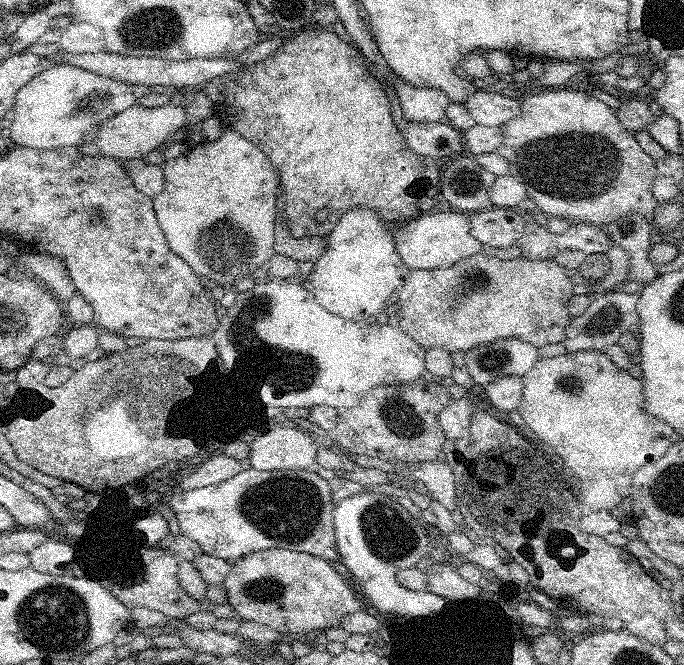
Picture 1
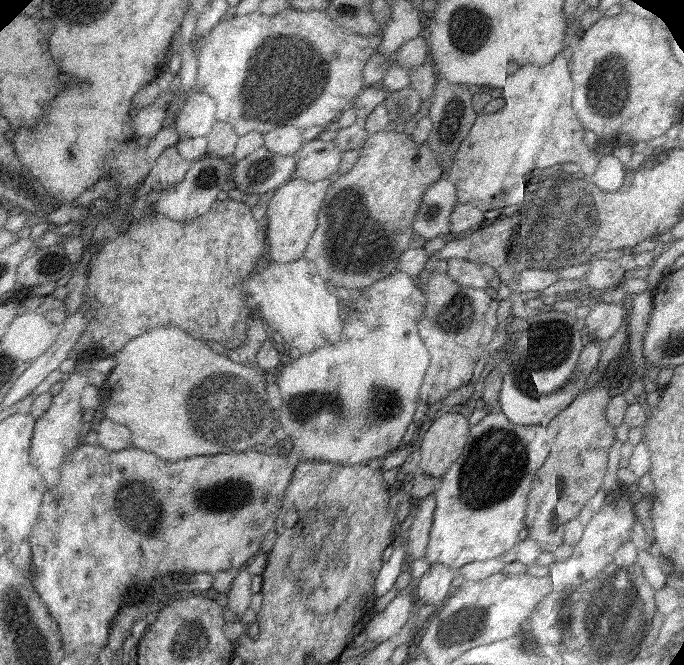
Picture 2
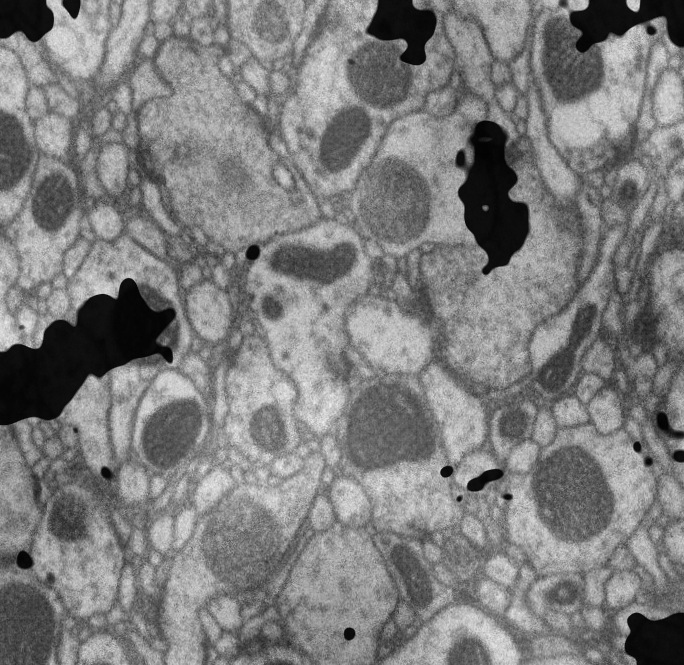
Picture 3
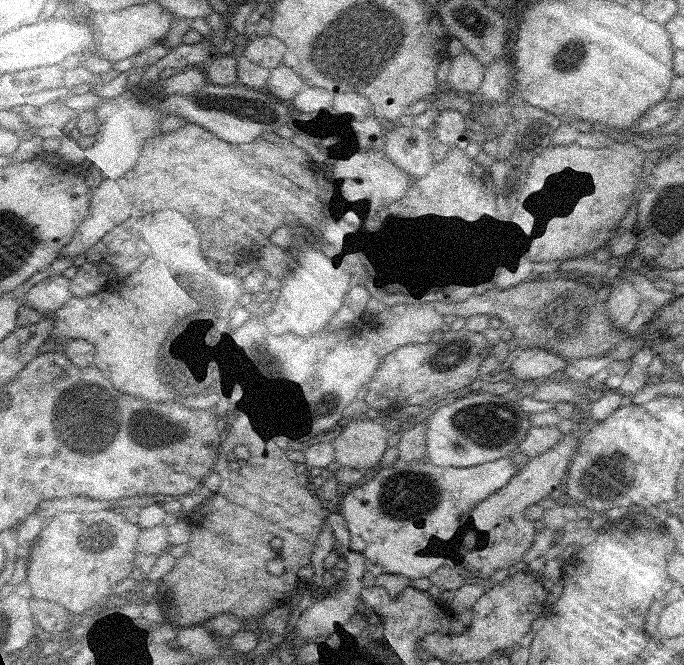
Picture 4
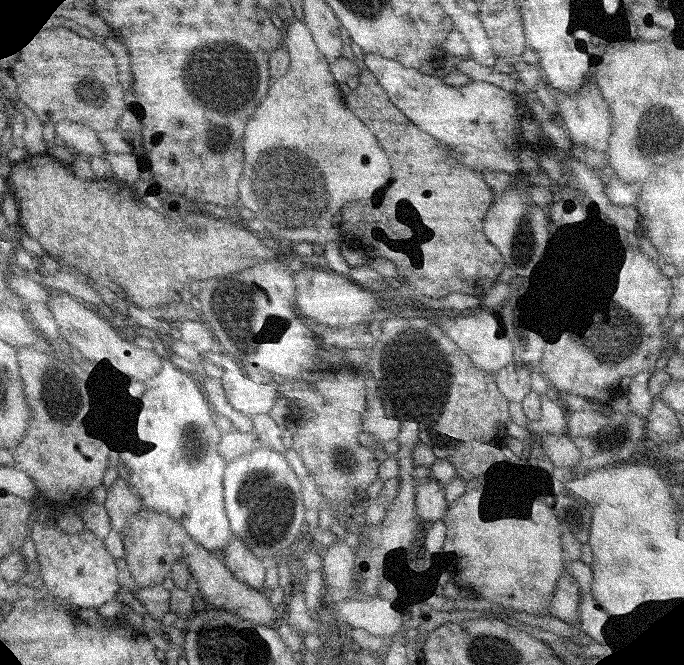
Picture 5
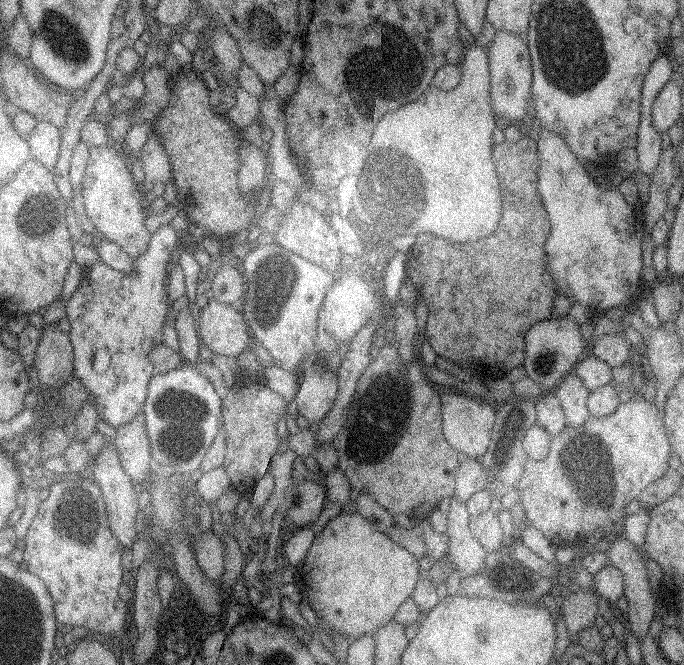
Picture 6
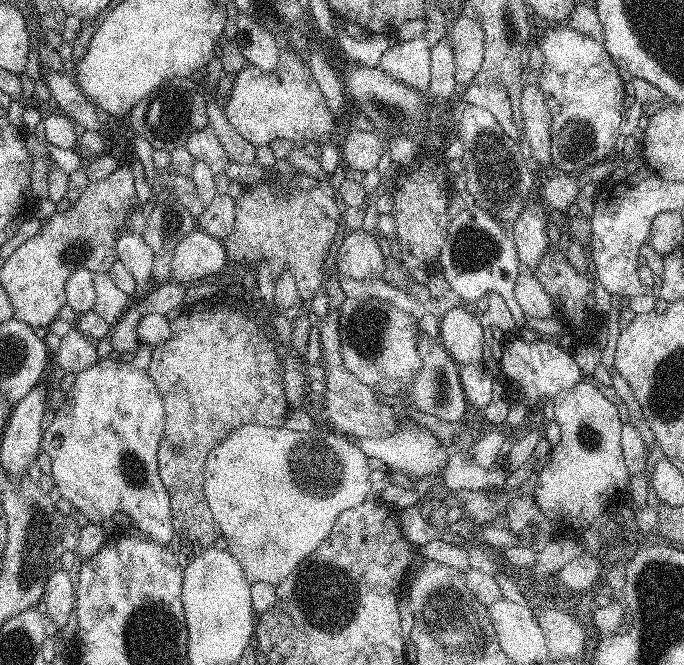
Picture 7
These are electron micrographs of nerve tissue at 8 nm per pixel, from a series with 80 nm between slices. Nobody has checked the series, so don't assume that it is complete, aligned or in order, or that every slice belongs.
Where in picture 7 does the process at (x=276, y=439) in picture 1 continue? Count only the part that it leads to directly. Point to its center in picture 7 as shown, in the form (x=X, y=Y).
(x=462, y=337)

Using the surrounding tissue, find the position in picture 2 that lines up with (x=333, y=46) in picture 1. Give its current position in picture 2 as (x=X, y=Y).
(x=98, y=243)

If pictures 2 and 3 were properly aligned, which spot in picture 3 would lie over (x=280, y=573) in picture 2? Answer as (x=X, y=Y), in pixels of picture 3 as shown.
(x=248, y=131)

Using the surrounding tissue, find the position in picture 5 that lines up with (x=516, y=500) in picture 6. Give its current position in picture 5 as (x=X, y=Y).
(x=559, y=381)

